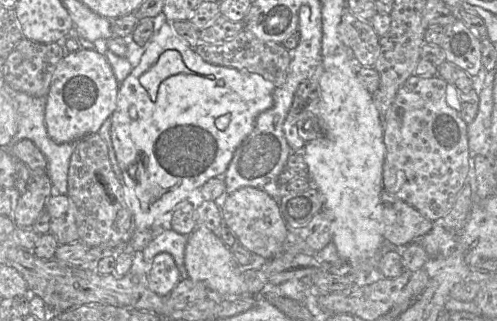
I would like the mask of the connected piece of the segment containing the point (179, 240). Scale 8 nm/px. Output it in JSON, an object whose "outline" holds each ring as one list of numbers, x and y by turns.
{"outline":[[171,227,160,232,149,242,143,251,143,257,148,267,150,267,157,254,166,252,173,256,180,271,180,278,189,277,185,267,187,240,187,236,177,233]]}

